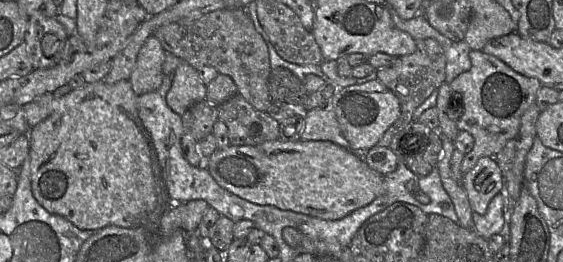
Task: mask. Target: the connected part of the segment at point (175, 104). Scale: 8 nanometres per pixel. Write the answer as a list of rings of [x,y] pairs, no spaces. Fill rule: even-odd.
[[[181,59],[166,95],[167,105],[182,116],[193,104],[205,100],[206,88],[198,70]]]

